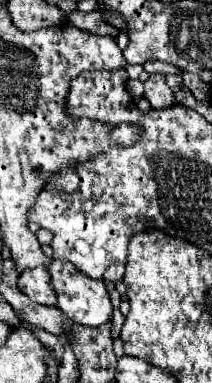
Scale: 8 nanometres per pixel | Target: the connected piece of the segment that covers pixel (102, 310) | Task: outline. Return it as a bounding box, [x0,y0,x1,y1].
[48,261,112,327]

